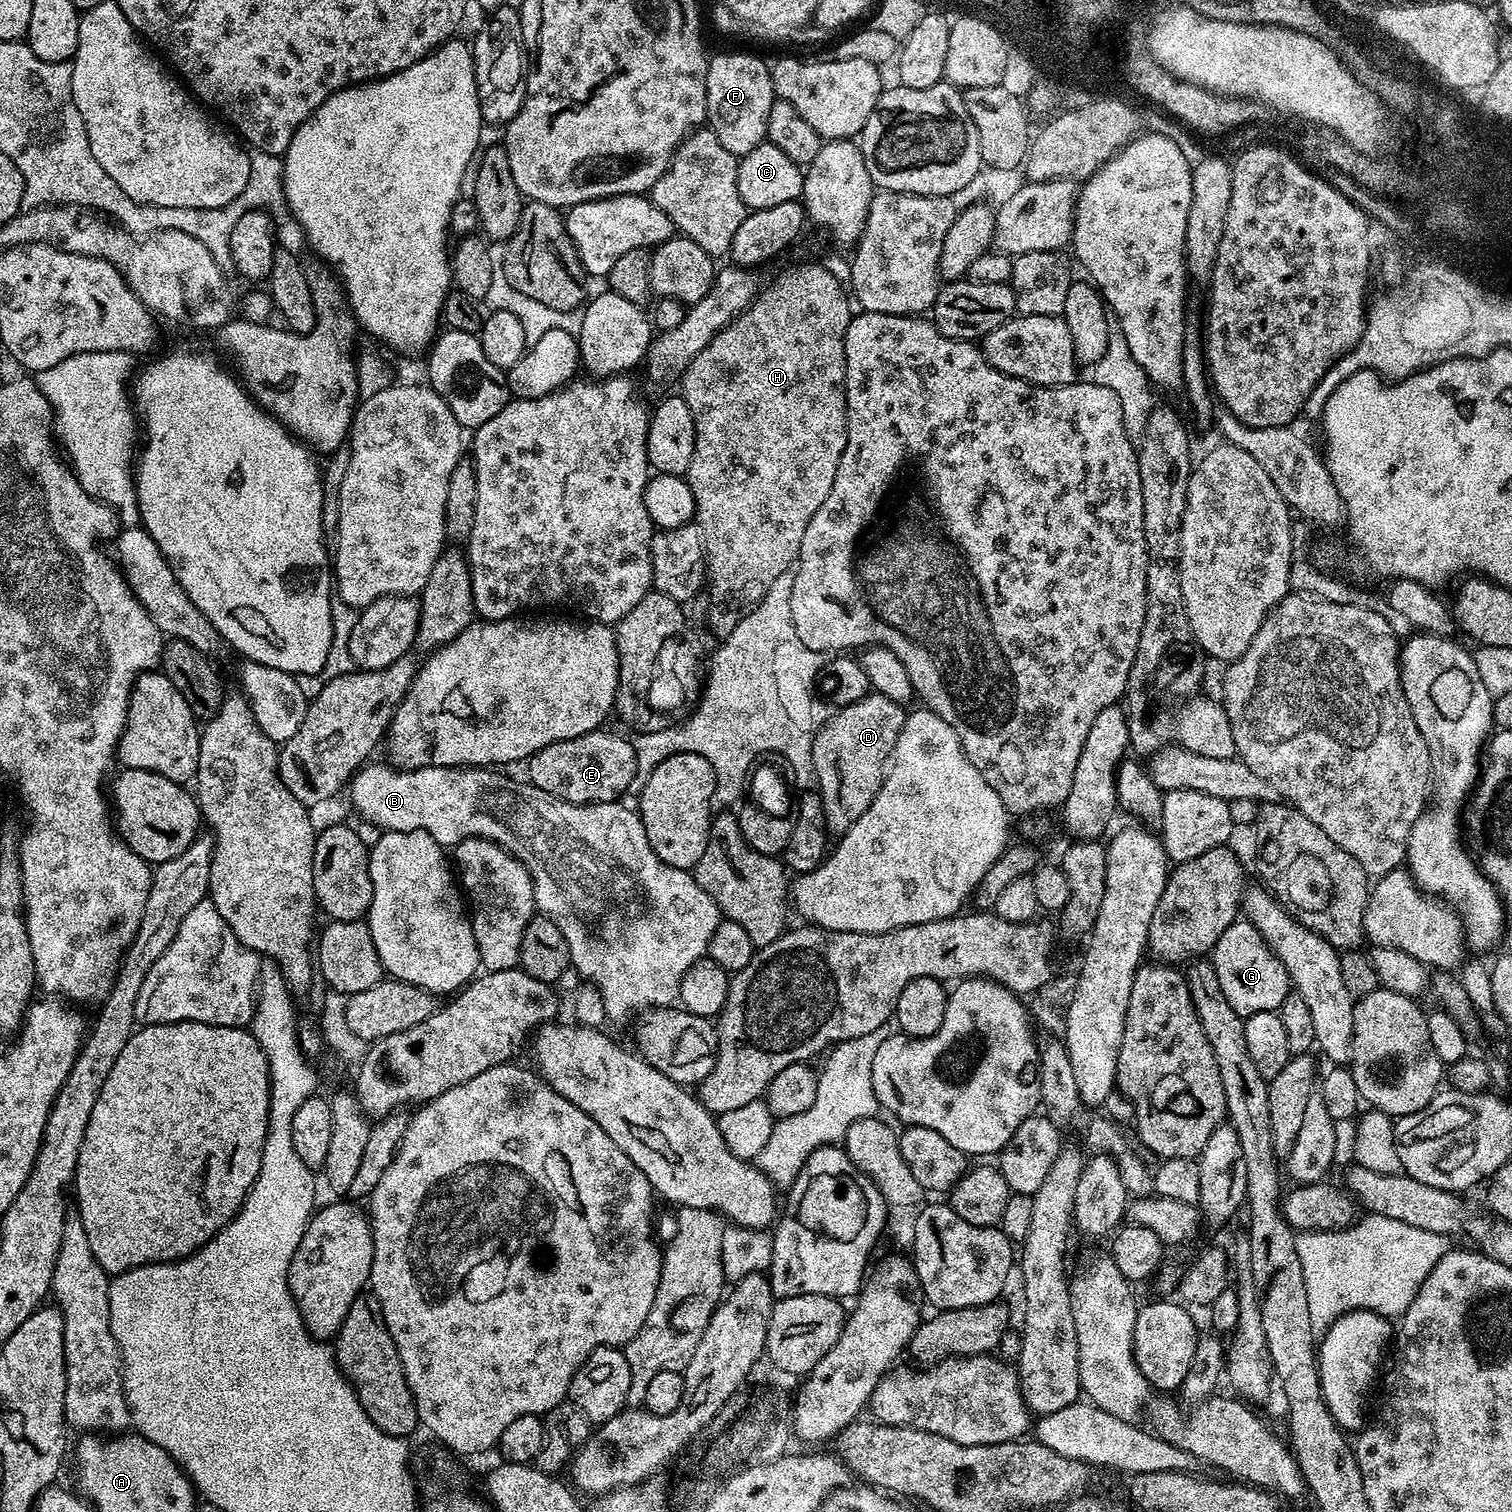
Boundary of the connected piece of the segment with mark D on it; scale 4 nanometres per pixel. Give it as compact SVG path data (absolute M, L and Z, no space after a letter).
M869 691L861 700L855 700L853 704L845 704L837 707L829 715L829 718L818 730L818 734L812 743L812 767L811 775L816 775L815 787L822 798L822 810L826 814L826 826L833 837L843 836L846 830L866 810L870 810L870 802L878 794L878 790L884 781L886 765L891 761L894 742L898 742L898 734L904 725L905 709L898 702L886 698L882 694Z

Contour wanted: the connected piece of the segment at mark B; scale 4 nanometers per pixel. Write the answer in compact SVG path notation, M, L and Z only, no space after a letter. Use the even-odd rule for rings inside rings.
M369 762L365 764L364 767L361 768L360 771L357 772L350 781L350 792L352 788L352 804L357 808L358 811L360 811L360 815L358 816L361 821L368 821L376 825L377 828L383 830L384 832L425 832L426 834L430 834L430 838L434 838L442 846L455 846L462 843L464 839L478 838L492 840L494 843L499 844L501 848L504 848L505 851L509 852L512 856L516 856L517 859L519 859L521 863L524 864L526 870L529 872L530 878L532 879L533 898L535 900L535 907L538 909L539 915L548 916L550 918L550 922L554 922L554 926L558 926L558 930L562 930L562 938L566 938L566 946L568 947L568 959L570 961L571 967L574 969L574 972L576 968L577 974L580 976L585 976L583 979L587 981L589 985L592 985L597 989L597 991L600 992L601 1000L605 1003L605 1014L611 1023L614 1022L616 1024L624 1024L628 1019L629 1023L633 1017L649 1008L667 1008L669 1006L675 1005L680 998L680 983L682 982L682 974L684 974L686 970L690 968L690 966L694 966L694 962L705 959L710 938L714 934L716 927L720 925L722 913L720 911L720 907L718 907L716 904L716 900L714 898L710 898L710 894L706 894L706 890L702 890L702 886L698 886L695 875L693 875L691 871L682 868L675 868L674 866L666 866L666 862L662 862L658 858L658 854L654 854L654 850L646 838L646 830L640 821L639 811L637 811L635 807L627 808L627 806L624 805L624 802L581 804L579 802L573 802L570 800L560 800L554 794L547 793L546 790L540 789L534 784L525 782L524 780L523 782L520 780L511 780L510 777L499 776L499 774L496 772L499 771L489 770L484 766L428 767L401 771L399 768L393 767L392 764L388 762L383 762L383 764L375 764L375 762Z

